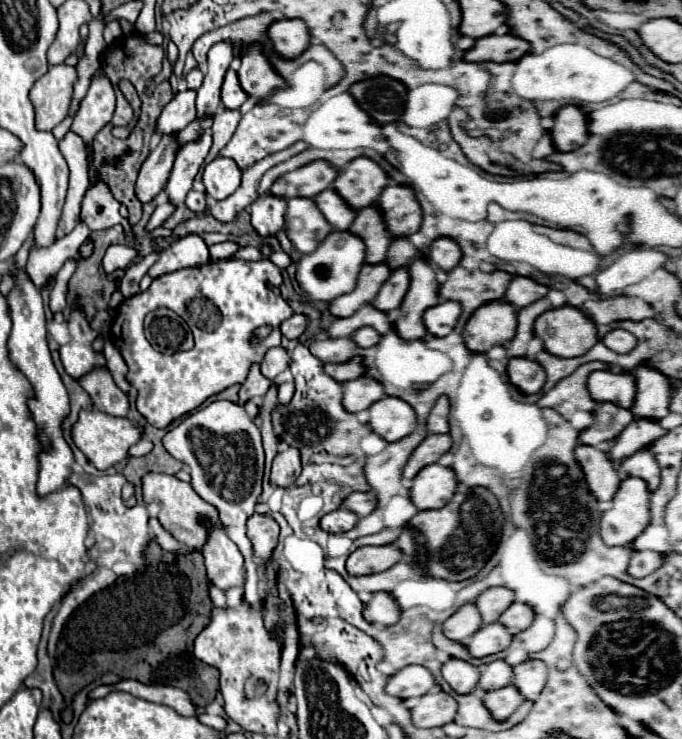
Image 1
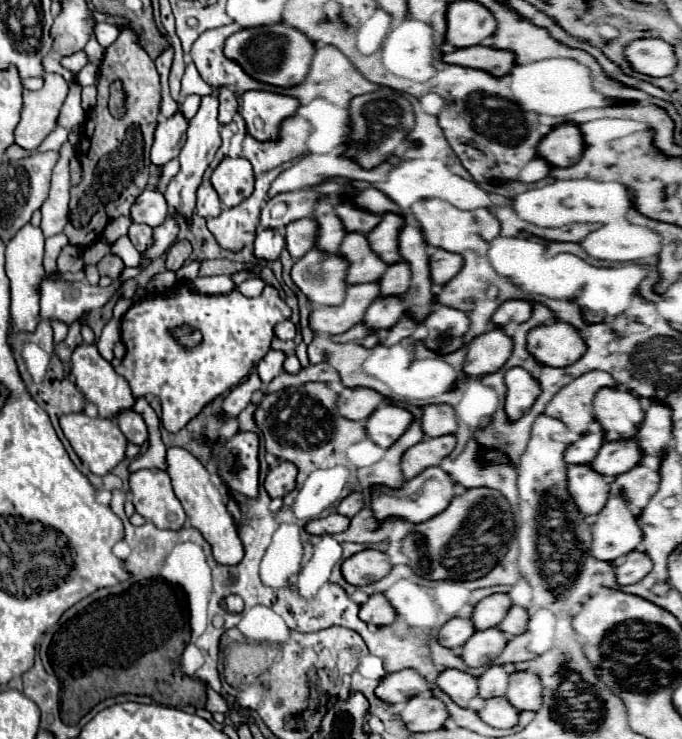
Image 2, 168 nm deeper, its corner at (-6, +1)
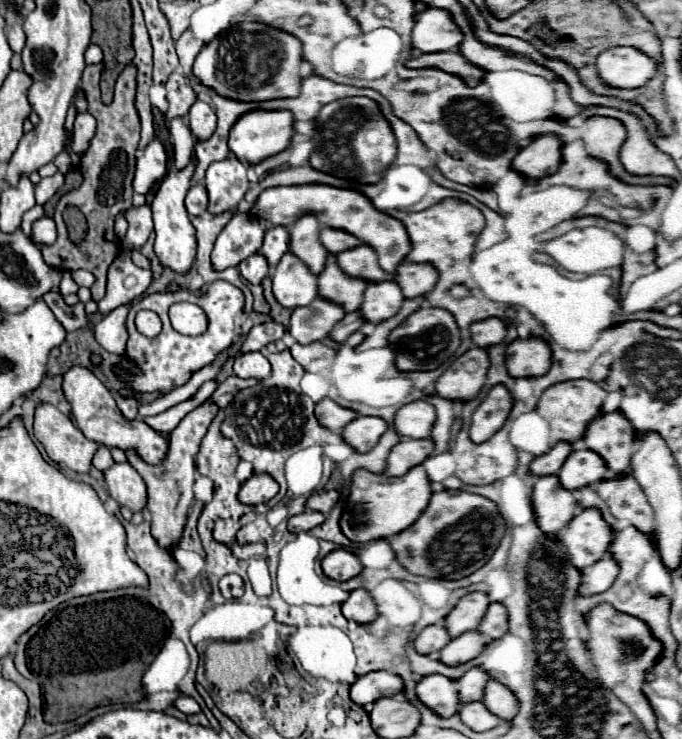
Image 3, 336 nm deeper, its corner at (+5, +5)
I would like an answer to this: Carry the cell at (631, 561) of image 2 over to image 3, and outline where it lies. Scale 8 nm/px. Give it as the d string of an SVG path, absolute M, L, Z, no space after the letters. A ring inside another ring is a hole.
M608 557L608 559L594 563L592 567L586 567L580 575L582 575L582 579L580 579L578 595L590 597L590 595L606 591L614 583L614 579L618 575L618 563Z

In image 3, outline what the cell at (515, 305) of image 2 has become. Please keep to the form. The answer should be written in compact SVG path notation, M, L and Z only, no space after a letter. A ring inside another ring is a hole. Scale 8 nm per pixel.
M490 317L484 321L472 323L470 333L472 333L472 341L476 347L488 349L488 347L498 345L506 339L506 323L496 319L496 317Z

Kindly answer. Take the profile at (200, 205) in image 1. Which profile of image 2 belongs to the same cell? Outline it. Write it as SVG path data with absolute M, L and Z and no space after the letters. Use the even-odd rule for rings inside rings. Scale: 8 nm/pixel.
M209 167L204 173L203 183L197 189L197 205L195 205L195 213L199 217L205 217L205 219L219 215L219 211L223 209L221 201L219 201L219 195L217 195L217 191L211 185L210 177L213 171L209 171L209 173L207 171L209 171Z

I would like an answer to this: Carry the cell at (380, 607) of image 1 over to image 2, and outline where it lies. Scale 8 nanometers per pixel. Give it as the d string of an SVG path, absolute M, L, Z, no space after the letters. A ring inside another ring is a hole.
M373 593L367 603L361 605L359 617L365 623L375 623L375 625L391 625L397 619L397 613L393 605L387 601L383 593Z

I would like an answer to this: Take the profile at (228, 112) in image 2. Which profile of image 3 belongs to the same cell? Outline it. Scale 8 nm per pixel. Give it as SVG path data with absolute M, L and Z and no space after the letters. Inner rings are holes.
M196 101L192 105L190 113L188 113L188 127L198 141L210 139L212 133L216 131L216 113L214 113L214 109L204 101Z

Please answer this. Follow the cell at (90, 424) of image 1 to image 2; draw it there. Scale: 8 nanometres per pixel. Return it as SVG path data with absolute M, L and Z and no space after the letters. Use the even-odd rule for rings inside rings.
M69 413L59 419L61 429L65 437L69 439L75 453L81 457L81 461L95 473L95 475L107 475L111 469L115 469L125 459L127 449L127 437L119 431L117 423L113 419L103 417L87 417L85 413Z

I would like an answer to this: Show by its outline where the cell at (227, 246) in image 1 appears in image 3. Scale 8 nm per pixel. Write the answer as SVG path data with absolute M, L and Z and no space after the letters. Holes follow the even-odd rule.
M120 253L108 267L106 297L98 303L98 313L108 315L116 307L140 299L150 283L152 283L152 271L136 267L130 255Z

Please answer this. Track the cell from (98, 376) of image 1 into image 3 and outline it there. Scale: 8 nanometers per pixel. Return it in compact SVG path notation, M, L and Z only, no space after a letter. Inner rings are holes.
M196 407L192 413L188 413L178 427L172 431L170 439L170 453L166 457L166 465L148 465L142 459L136 459L136 451L126 451L128 463L136 467L136 471L142 475L146 487L148 487L148 513L150 513L150 533L156 539L158 547L166 549L168 553L174 551L174 547L180 543L186 521L188 521L188 507L194 499L192 485L194 485L194 459L198 455L200 439L204 437L204 431L208 429L208 423L212 421L212 415L218 413L218 407Z

